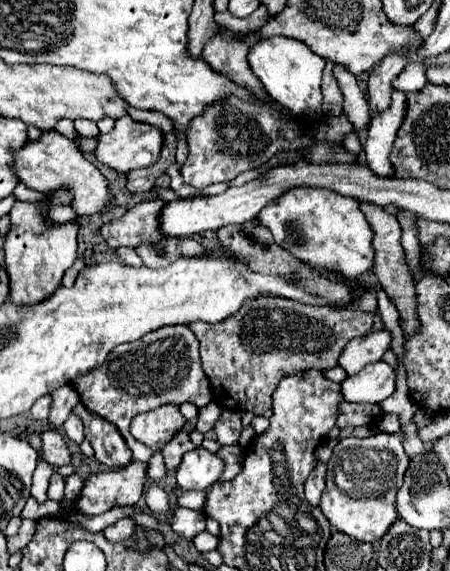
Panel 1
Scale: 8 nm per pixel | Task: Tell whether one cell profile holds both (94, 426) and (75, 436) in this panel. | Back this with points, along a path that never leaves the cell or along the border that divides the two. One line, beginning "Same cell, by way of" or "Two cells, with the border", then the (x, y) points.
Two cells, with the border (72, 413), (78, 415), (78, 417), (82, 420), (84, 426), (84, 435), (86, 439)

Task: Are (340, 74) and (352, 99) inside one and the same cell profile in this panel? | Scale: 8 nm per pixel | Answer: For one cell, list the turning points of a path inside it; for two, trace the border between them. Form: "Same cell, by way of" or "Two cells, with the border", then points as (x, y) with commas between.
Same cell, by way of (351, 85)

